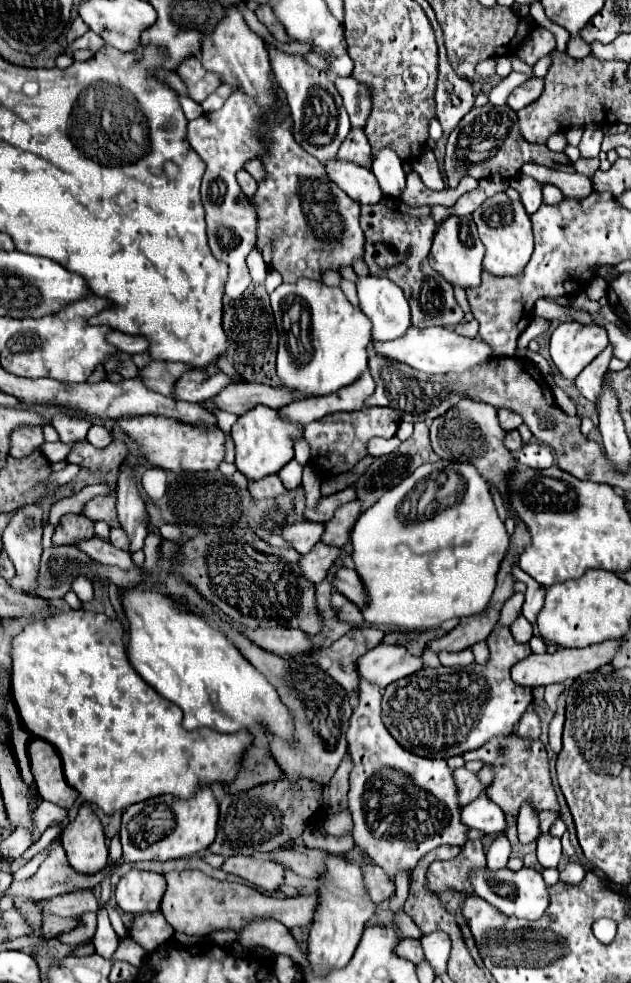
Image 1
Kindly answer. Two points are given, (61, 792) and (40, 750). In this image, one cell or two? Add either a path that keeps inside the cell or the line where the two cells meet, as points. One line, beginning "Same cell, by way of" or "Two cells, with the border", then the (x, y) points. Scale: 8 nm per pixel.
Same cell, by way of (60, 792)

